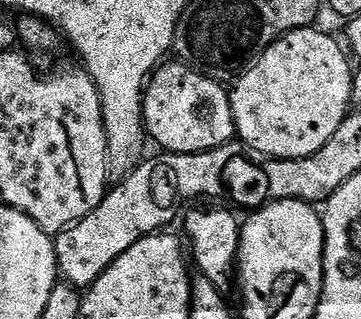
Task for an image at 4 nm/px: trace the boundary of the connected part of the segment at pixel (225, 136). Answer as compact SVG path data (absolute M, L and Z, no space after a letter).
M164 62L152 73L144 90L144 130L159 147L166 152L180 152L183 148L192 148L196 152L205 152L211 148L221 148L236 136L236 127L232 117L232 102L225 85L203 71L188 67L183 62Z

